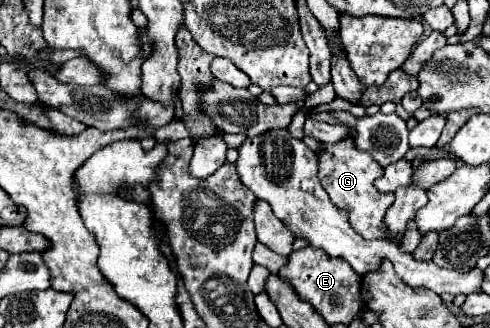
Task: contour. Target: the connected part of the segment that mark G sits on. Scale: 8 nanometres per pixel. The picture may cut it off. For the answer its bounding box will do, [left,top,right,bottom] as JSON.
[316,136,394,238]

